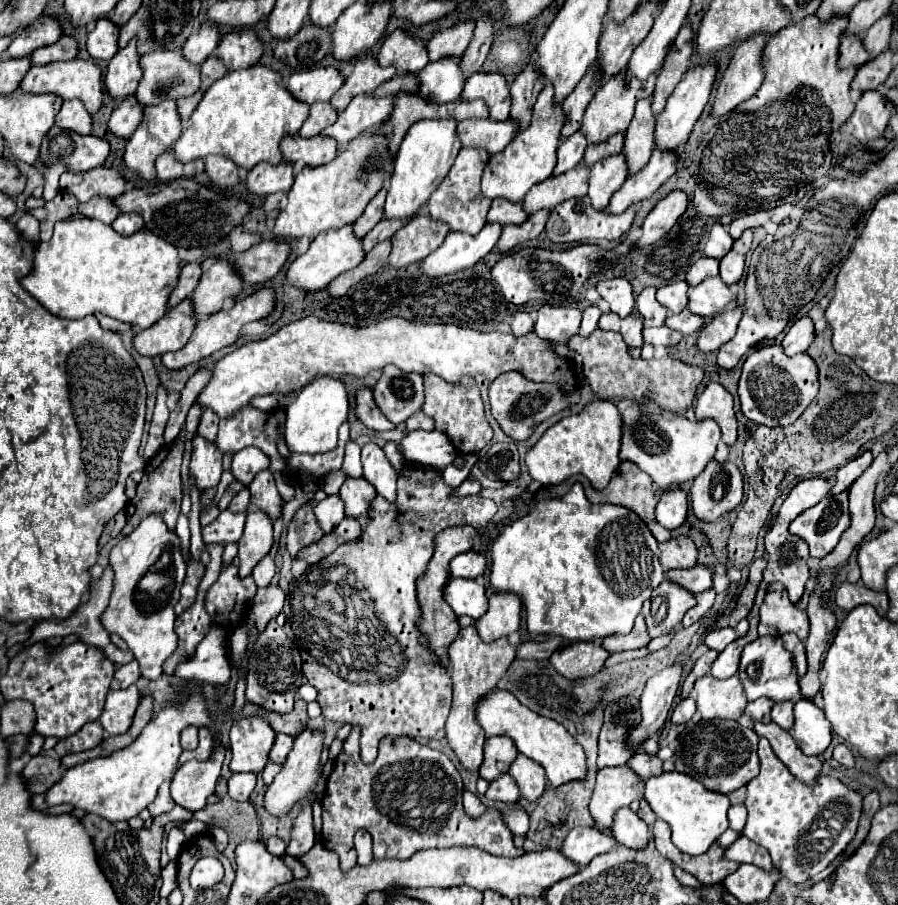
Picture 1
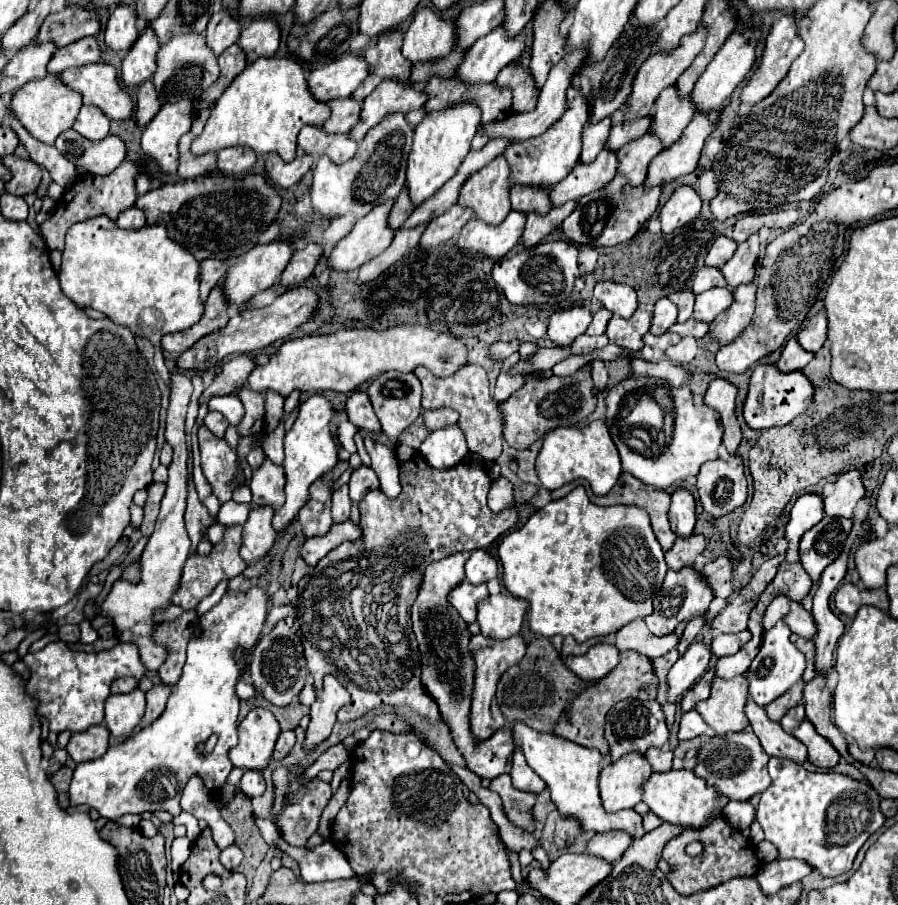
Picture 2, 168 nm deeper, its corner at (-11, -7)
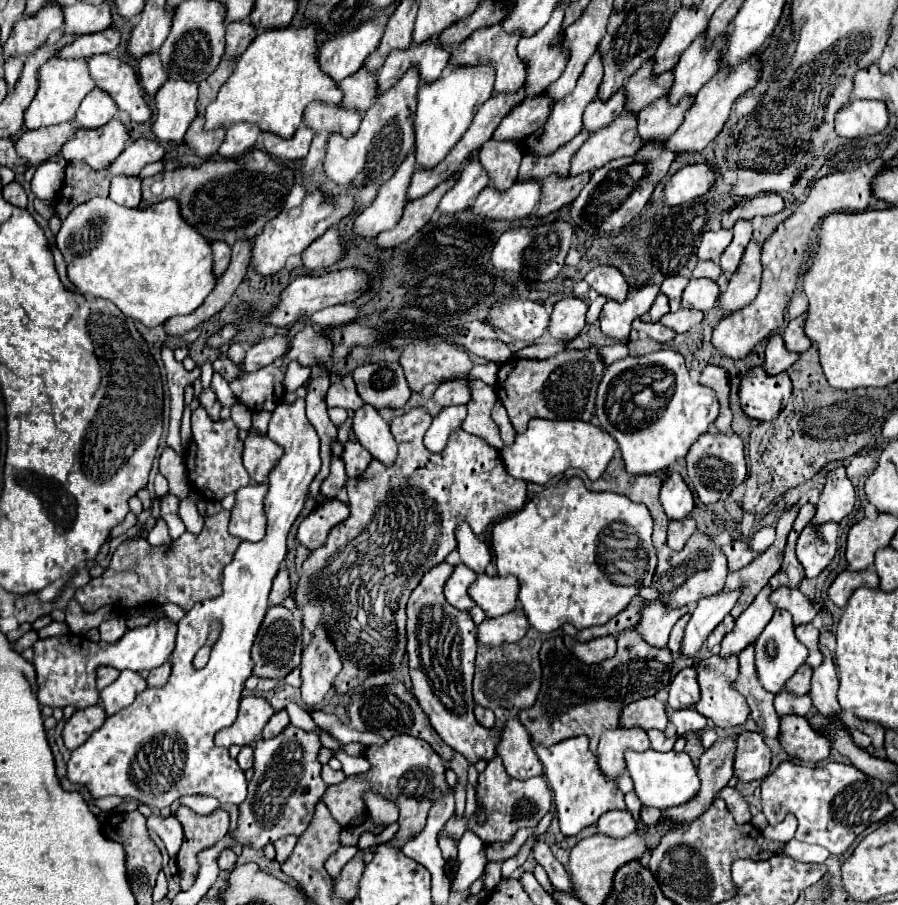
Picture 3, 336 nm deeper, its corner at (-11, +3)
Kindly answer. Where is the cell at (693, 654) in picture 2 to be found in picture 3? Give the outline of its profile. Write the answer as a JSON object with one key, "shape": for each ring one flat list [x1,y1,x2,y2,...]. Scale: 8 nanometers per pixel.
{"shape":[[734,590,728,594,712,594,712,596,698,600,684,632,682,656,696,658,696,654,706,644,706,638,712,634,712,630,724,620,724,616,730,614,738,596,740,592]]}

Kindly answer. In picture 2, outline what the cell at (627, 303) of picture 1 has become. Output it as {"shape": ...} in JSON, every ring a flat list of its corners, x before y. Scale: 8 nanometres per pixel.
{"shape":[[610,280,598,282,594,288,594,296,604,304,604,308,608,308,616,316,630,318,632,312,636,310,636,292,626,284]]}

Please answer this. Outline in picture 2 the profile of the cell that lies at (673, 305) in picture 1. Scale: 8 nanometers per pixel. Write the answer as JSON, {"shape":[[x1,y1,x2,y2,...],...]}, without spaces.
{"shape":[[682,290,682,292,670,294,668,298,678,306,678,322,686,322,686,320,692,316,694,292,692,292,692,290]]}

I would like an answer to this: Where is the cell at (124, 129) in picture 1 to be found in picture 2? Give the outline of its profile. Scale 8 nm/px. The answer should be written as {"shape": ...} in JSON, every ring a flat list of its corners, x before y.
{"shape":[[146,80,142,86,138,86,138,100,136,100,136,122,138,126,146,126,152,116,160,110,160,100,156,96,152,80]]}

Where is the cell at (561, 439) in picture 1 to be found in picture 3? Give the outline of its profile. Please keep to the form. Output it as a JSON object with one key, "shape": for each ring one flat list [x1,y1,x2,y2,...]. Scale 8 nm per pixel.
{"shape":[[532,418,528,430,524,434,518,434,514,444,510,448,504,448,500,454,504,468,510,476,526,482,546,484,552,476,562,474,568,468,580,468,590,480,598,480,604,474,608,462,614,458,616,450,616,440,590,422]]}

